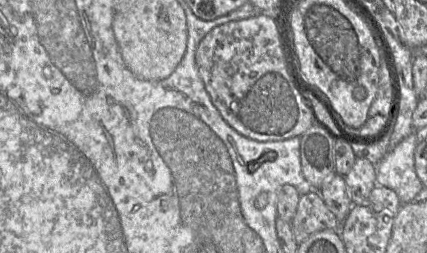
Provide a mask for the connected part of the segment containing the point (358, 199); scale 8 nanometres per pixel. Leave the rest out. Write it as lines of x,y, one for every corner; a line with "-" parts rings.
356,157
351,170
344,176
348,196
353,205
369,206
369,195
376,184
376,165
364,157

